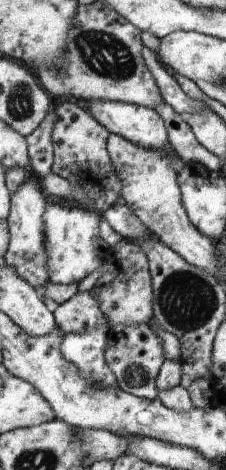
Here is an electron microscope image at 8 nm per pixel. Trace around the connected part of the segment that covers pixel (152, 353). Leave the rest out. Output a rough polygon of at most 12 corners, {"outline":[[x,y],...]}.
{"outline":[[148,323],[109,330],[105,356],[118,386],[156,399],[166,359]]}

